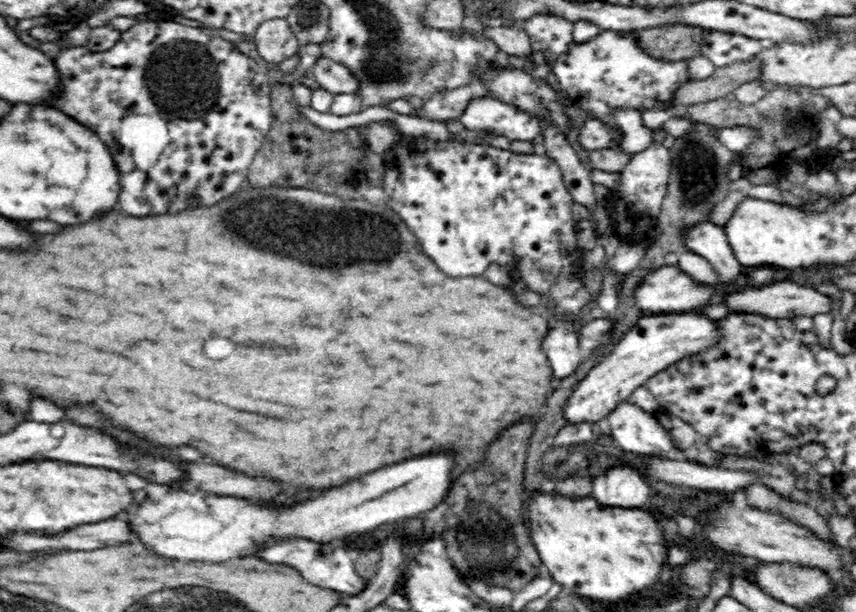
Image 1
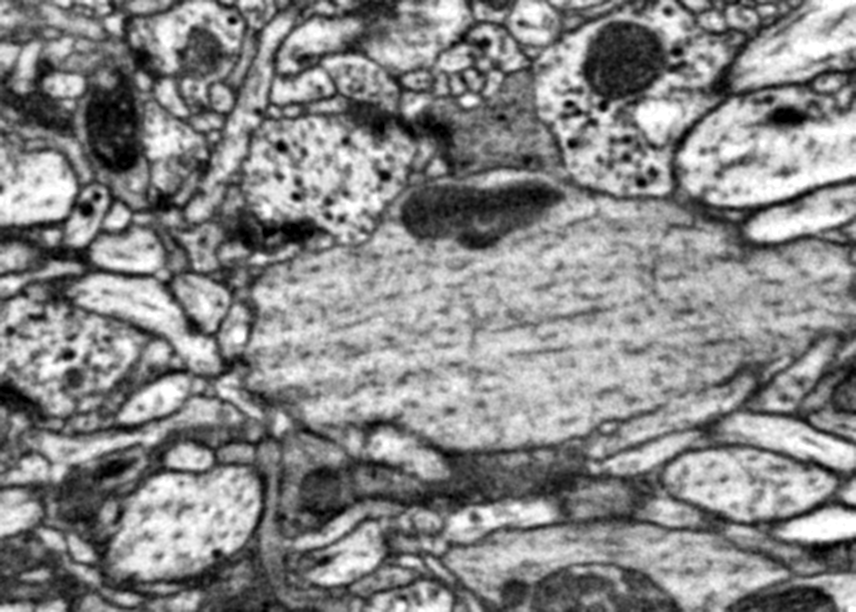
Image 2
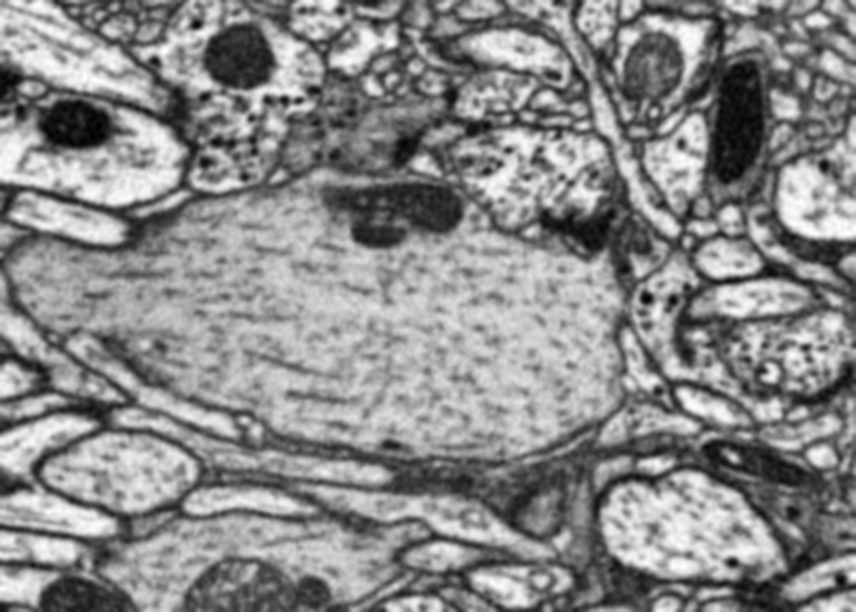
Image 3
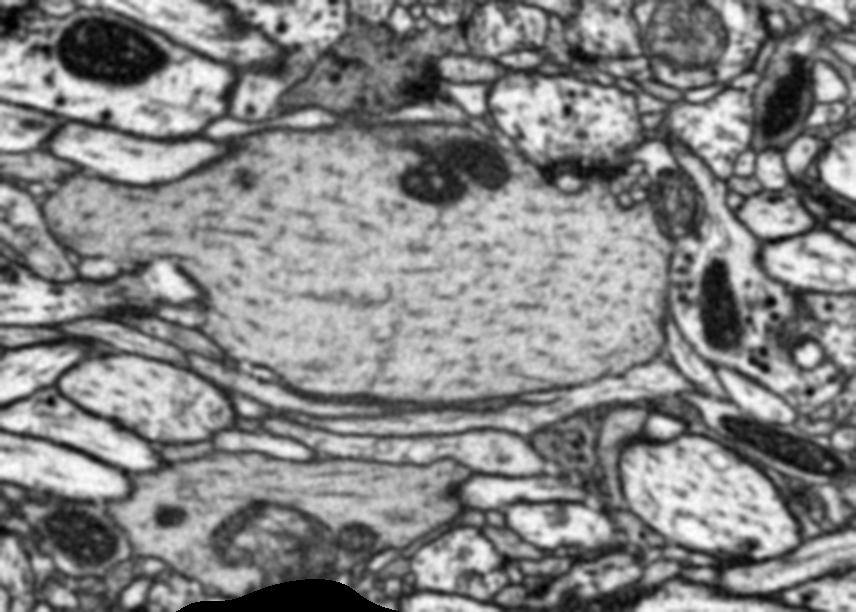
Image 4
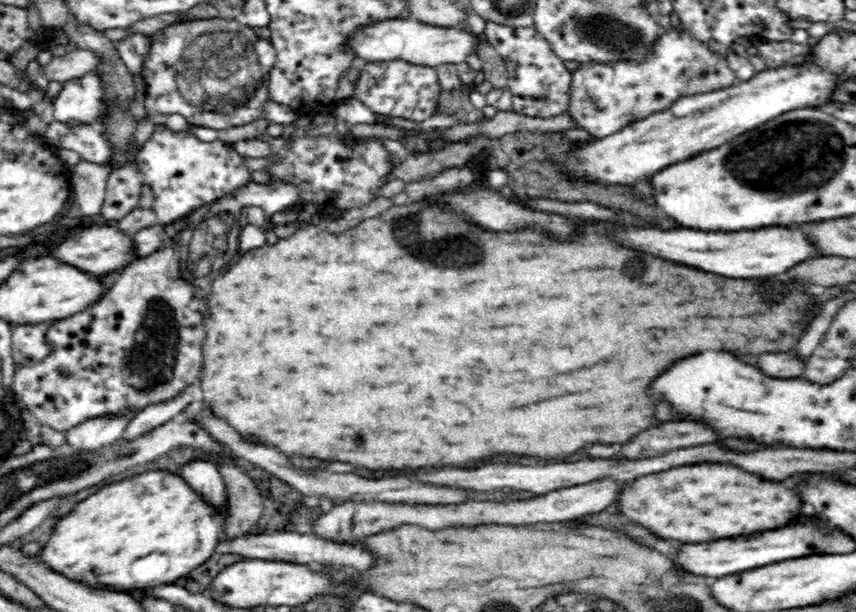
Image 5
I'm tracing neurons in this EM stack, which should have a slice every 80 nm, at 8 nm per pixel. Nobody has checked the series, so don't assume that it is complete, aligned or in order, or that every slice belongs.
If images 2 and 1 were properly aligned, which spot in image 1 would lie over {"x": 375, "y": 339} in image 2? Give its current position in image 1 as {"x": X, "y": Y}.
{"x": 431, "y": 372}

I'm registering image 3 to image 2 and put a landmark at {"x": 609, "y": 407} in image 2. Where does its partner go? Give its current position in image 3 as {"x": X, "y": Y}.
{"x": 247, "y": 401}

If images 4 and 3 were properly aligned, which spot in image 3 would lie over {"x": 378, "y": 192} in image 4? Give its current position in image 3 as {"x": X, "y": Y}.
{"x": 341, "y": 244}

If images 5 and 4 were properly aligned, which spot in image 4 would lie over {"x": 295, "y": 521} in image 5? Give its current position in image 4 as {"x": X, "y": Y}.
{"x": 555, "y": 456}

